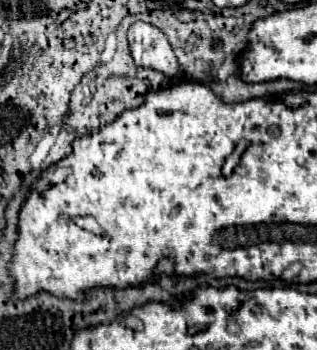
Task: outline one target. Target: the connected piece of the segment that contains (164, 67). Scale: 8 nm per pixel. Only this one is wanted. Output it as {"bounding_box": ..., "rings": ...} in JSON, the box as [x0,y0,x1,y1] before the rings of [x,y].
{"bounding_box":[128,22,178,76],"rings":[[[134,22],[128,28],[128,44],[134,62],[142,68],[156,68],[168,76],[178,76],[178,60],[166,36],[152,24]]]}

